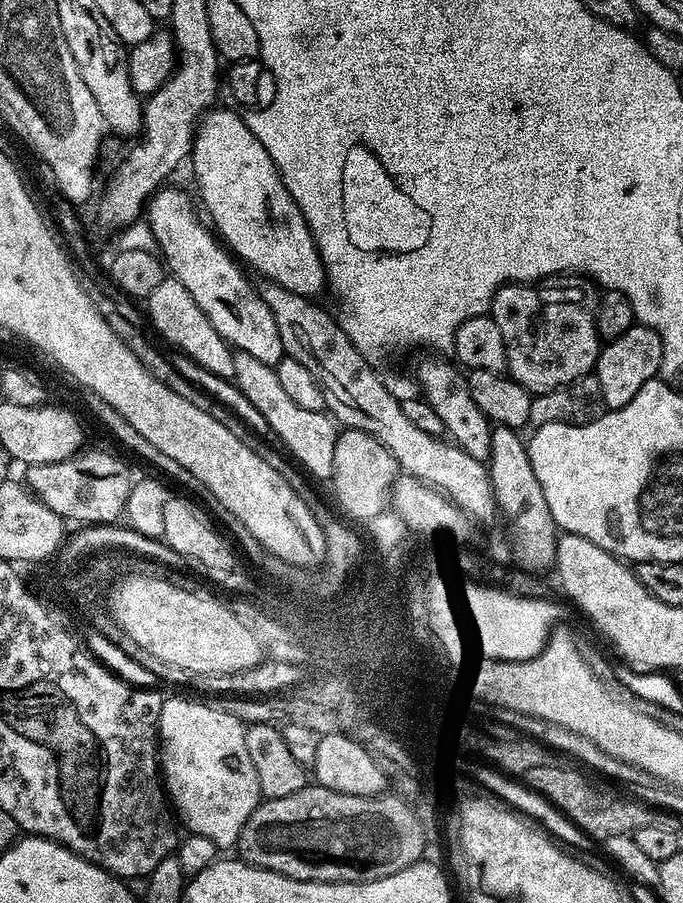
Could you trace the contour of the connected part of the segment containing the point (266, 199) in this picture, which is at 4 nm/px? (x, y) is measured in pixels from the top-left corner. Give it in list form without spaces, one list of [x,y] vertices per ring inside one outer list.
[[[213,107],[201,116],[200,123],[196,125],[196,134],[192,137],[190,165],[196,175],[196,184],[200,187],[200,196],[204,199],[204,208],[208,211],[207,219],[222,237],[223,243],[253,273],[261,272],[265,281],[282,286],[299,296],[319,297],[319,292],[326,288],[324,263],[320,260],[302,210],[298,210],[294,198],[290,198],[290,190],[286,190],[280,171],[274,166],[270,154],[266,154],[266,146],[254,138],[247,119],[239,111],[231,112],[228,108],[220,107]]]

